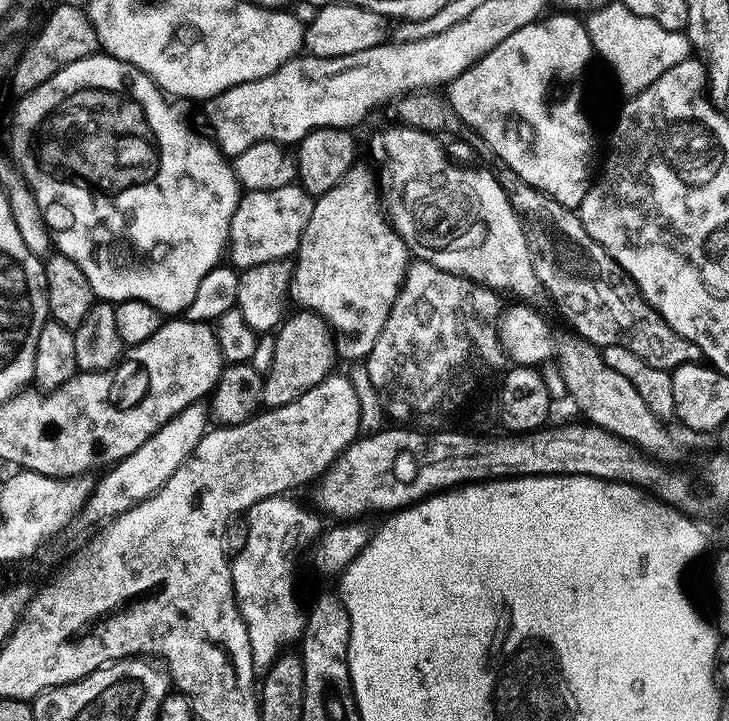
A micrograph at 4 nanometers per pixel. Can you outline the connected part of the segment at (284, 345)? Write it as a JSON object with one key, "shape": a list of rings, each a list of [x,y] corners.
{"shape":[[[296,310],[293,313],[275,333],[273,362],[268,372],[263,373],[261,401],[264,408],[277,408],[286,406],[286,402],[294,402],[294,398],[306,394],[306,390],[318,386],[318,382],[333,375],[332,363],[338,360],[334,333],[328,323],[313,312]]]}

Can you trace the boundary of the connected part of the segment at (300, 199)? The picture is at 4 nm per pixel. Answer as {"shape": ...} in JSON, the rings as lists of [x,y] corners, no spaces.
{"shape":[[[299,183],[278,186],[278,190],[244,192],[230,218],[227,259],[232,259],[236,270],[243,270],[295,257],[302,242],[302,230],[310,222],[313,203],[314,197]]]}

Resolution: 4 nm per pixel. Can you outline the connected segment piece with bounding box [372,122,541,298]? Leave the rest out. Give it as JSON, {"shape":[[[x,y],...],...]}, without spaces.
{"shape":[[[399,122],[393,125],[393,128],[384,128],[373,134],[372,156],[380,163],[378,193],[384,214],[392,229],[403,238],[409,253],[415,259],[470,278],[501,294],[513,292],[516,298],[528,298],[524,296],[539,293],[540,280],[532,265],[530,246],[526,246],[526,234],[515,210],[510,206],[506,190],[502,190],[491,171],[487,167],[459,168],[448,161],[439,135],[408,128]]]}

